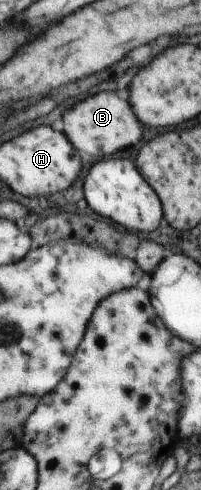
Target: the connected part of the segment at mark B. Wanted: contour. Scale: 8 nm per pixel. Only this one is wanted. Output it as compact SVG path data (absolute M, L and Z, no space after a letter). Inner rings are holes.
M103 91L99 95L93 95L85 101L81 101L77 107L69 109L65 113L65 133L71 143L81 153L87 153L91 157L104 157L104 155L115 155L123 149L135 147L143 139L143 125L137 119L133 107L129 101L121 99L113 91Z

